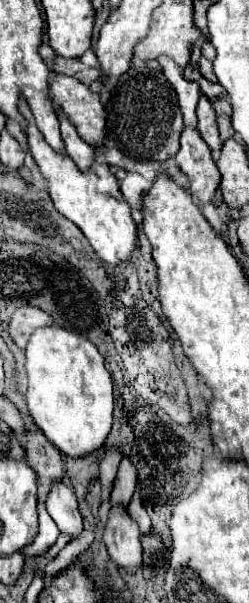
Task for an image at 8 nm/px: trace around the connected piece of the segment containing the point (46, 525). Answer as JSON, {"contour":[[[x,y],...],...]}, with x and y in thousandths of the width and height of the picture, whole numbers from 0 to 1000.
{"contour":[[[157,833],[149,846],[157,846],[157,886],[124,899],[124,905],[108,905],[108,909],[84,912],[92,922],[149,922],[149,919],[197,912],[213,905],[213,899],[229,896],[229,889],[237,889],[237,876],[213,866],[213,859],[189,852],[181,833]]]}

